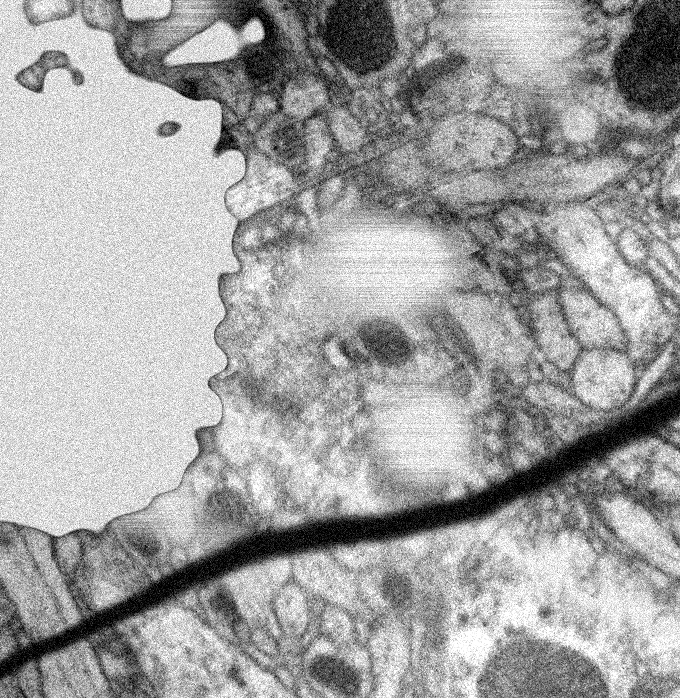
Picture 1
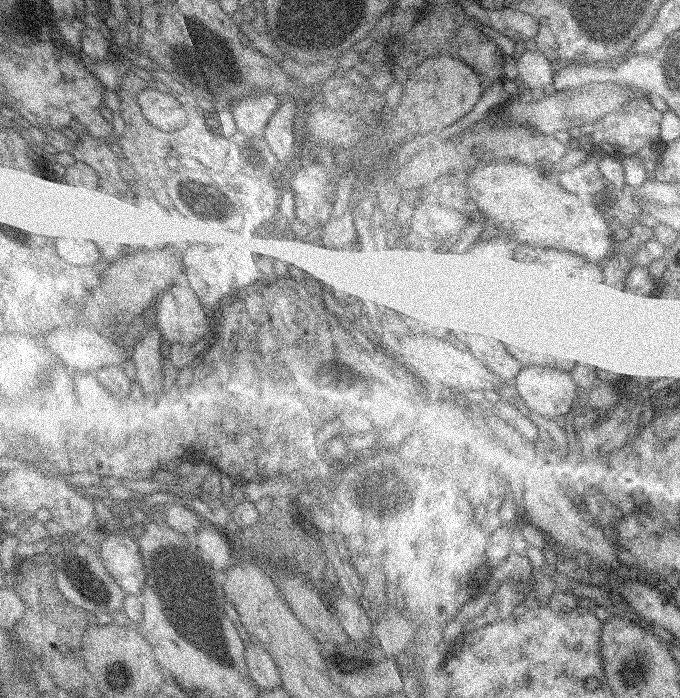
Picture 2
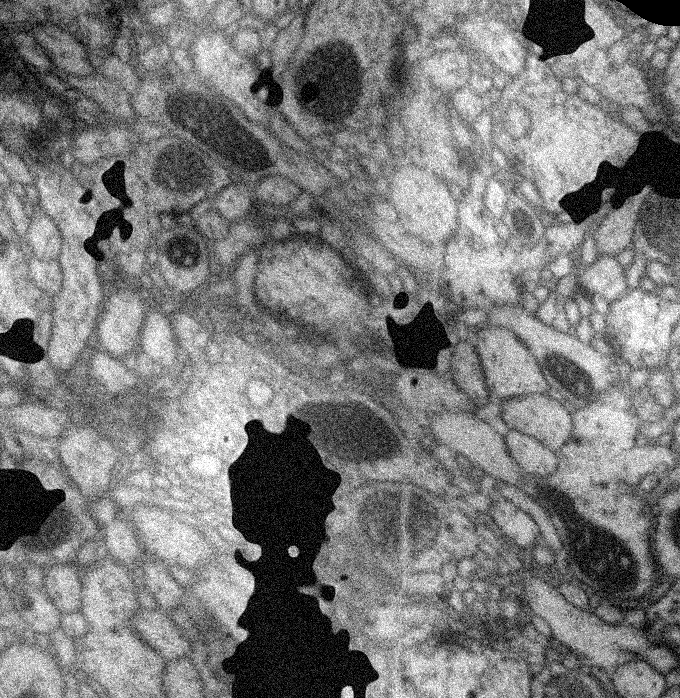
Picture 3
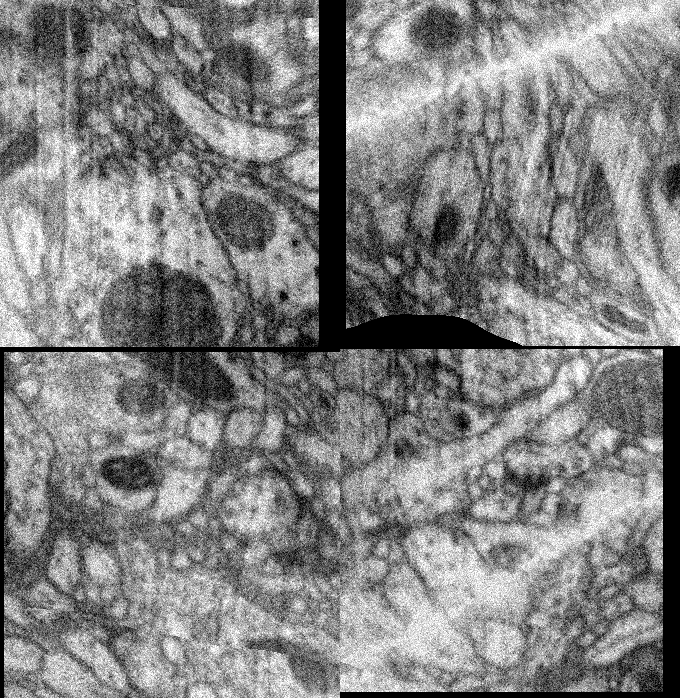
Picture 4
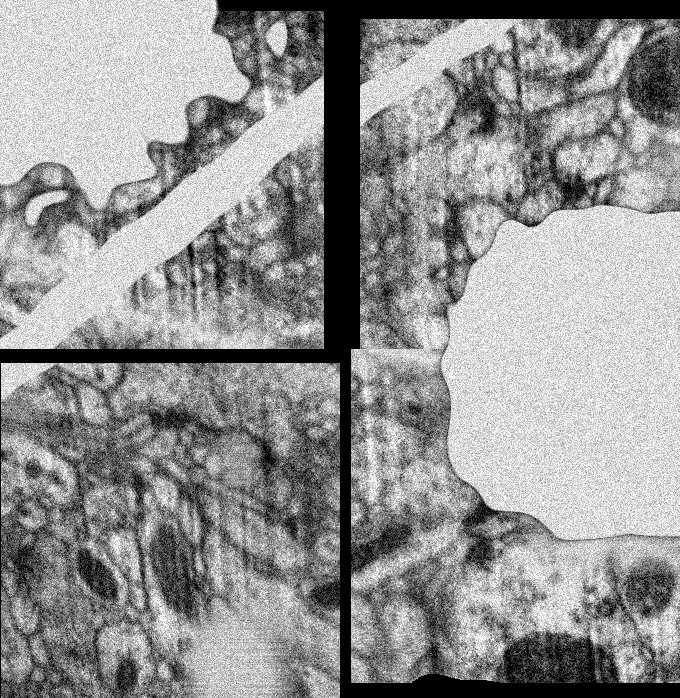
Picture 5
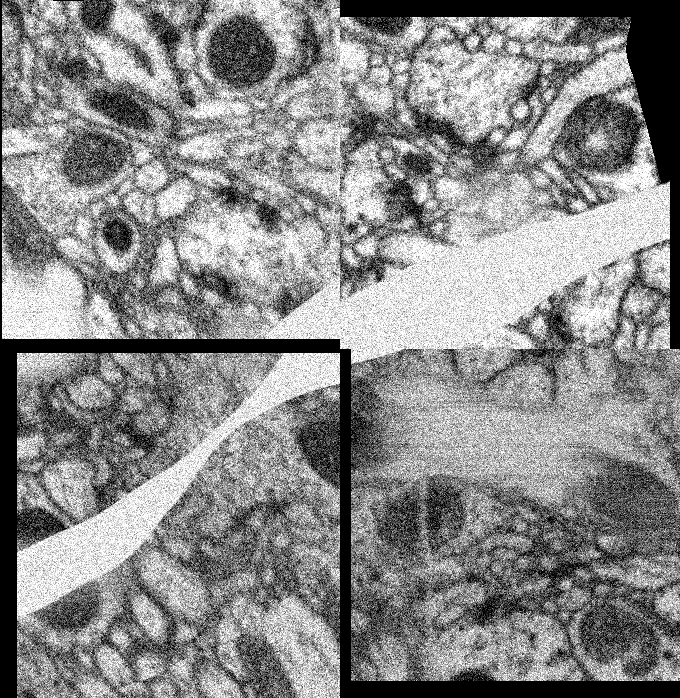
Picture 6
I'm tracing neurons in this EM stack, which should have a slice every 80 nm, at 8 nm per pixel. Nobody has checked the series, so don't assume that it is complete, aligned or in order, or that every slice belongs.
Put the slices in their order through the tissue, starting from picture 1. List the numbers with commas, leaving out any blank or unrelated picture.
1, 2, 5, 4, 3, 6

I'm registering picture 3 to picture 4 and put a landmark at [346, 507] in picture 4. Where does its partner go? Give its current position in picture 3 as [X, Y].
[419, 294]

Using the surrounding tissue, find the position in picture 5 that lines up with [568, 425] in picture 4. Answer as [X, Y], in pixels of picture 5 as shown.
[606, 111]

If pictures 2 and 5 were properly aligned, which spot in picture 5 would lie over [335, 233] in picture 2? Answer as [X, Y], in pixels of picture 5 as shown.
[276, 245]

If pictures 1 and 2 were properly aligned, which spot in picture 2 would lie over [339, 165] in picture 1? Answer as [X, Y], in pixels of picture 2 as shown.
[313, 165]

